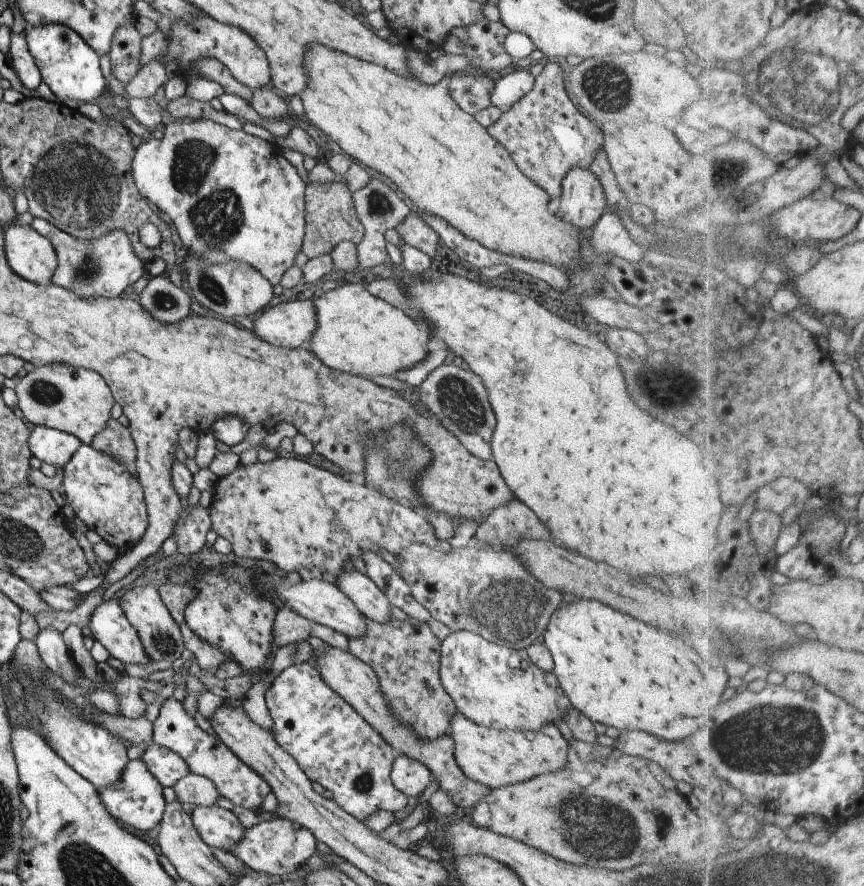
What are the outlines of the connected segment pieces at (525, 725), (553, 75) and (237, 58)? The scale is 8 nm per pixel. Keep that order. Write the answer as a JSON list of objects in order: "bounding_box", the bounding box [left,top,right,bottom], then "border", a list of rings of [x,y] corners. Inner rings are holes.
[{"bounding_box":[438,631,570,731],"border":[[[475,631],[451,633],[441,641],[438,675],[442,687],[455,705],[456,712],[476,725],[495,730],[538,731],[555,720],[562,720],[570,703],[558,686],[554,674],[539,670],[525,649],[495,644]]]},{"bounding_box":[487,61,602,198],"border":[[[547,61],[541,73],[534,78],[531,90],[522,96],[511,108],[503,111],[497,121],[487,128],[487,134],[501,144],[509,153],[517,168],[549,196],[560,198],[562,191],[561,179],[573,167],[587,167],[591,164],[594,154],[602,148],[602,132],[594,122],[581,113],[567,93],[565,87],[567,68],[562,63]]]},{"bounding_box":[140,12,270,91],"border":[[[203,12],[195,21],[173,21],[169,39],[165,39],[159,30],[142,37],[140,68],[159,55],[162,56],[162,63],[172,58],[179,58],[176,74],[185,80],[190,73],[190,64],[195,59],[211,57],[221,62],[237,82],[250,88],[251,91],[256,88],[269,87],[270,68],[263,49],[259,48],[259,45],[255,44],[251,36],[242,28],[217,22]]]}]

